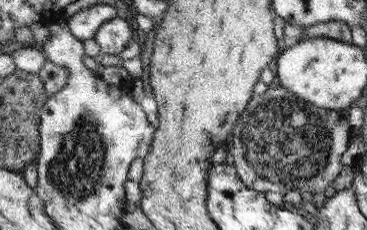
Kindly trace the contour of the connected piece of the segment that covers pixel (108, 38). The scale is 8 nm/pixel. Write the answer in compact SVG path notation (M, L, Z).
M117 17L99 29L96 39L102 46L103 54L119 55L134 39L133 26L127 19Z

